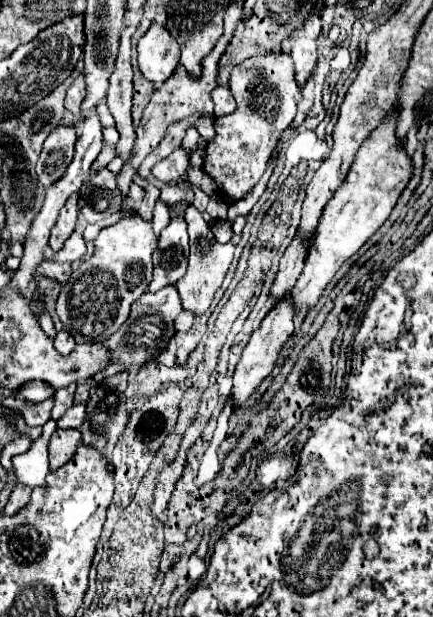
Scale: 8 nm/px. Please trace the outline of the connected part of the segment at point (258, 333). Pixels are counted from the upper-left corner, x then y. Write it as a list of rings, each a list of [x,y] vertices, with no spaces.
[[[288,296],[288,300],[280,300],[280,304],[276,304],[276,308],[270,308],[268,314],[264,316],[264,320],[260,322],[260,326],[252,332],[248,344],[242,350],[236,372],[234,372],[234,388],[232,388],[234,406],[242,406],[248,400],[248,396],[258,388],[258,384],[272,372],[272,366],[278,358],[282,342],[286,342],[294,332],[294,316],[296,316],[296,312],[292,312],[292,296]]]

